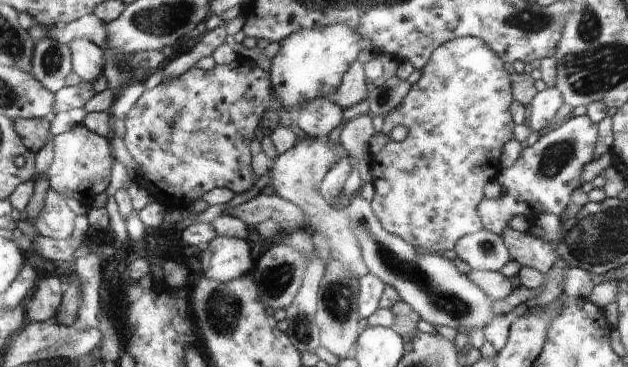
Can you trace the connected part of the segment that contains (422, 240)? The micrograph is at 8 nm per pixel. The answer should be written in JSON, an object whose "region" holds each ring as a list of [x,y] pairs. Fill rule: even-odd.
{"region":[[[459,37],[449,40],[437,47],[431,56],[431,61],[427,66],[422,68],[421,78],[411,85],[411,90],[405,95],[401,104],[384,117],[384,123],[381,133],[389,136],[391,130],[398,125],[403,125],[408,134],[401,142],[395,142],[391,138],[387,141],[385,148],[373,157],[370,161],[370,173],[372,174],[372,184],[375,188],[375,194],[370,204],[373,204],[373,214],[377,216],[379,224],[383,226],[387,232],[400,236],[403,240],[409,241],[409,244],[416,245],[424,250],[432,250],[433,252],[445,252],[456,246],[461,238],[465,235],[480,231],[484,224],[481,224],[479,215],[479,202],[483,200],[483,186],[487,184],[487,180],[497,178],[501,164],[499,164],[499,154],[501,154],[501,146],[513,138],[513,120],[509,114],[509,104],[511,104],[511,80],[507,70],[503,68],[502,57],[493,52],[483,40],[475,37]]]}

